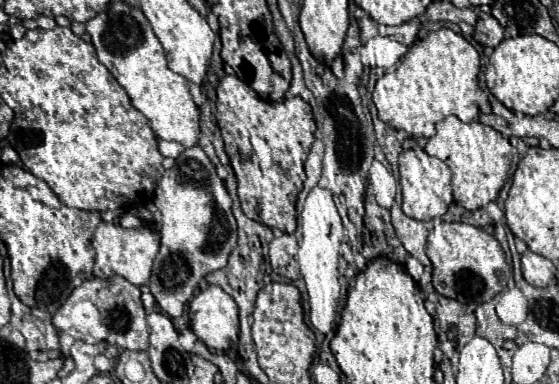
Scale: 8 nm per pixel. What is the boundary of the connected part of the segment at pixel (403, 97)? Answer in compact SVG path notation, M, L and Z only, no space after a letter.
M440 28L412 44L394 72L378 78L372 94L378 118L414 138L430 138L442 116L454 114L462 122L474 122L482 98L478 74L480 54L476 48L450 28Z

